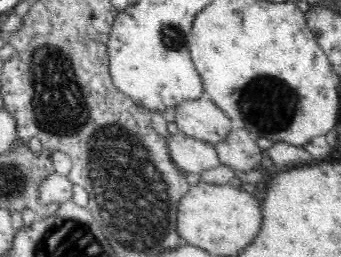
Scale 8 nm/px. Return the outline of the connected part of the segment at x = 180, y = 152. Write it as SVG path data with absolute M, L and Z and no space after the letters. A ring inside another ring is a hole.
M179 132L166 138L166 145L172 162L186 174L200 174L220 165L216 146L206 141L196 140Z

